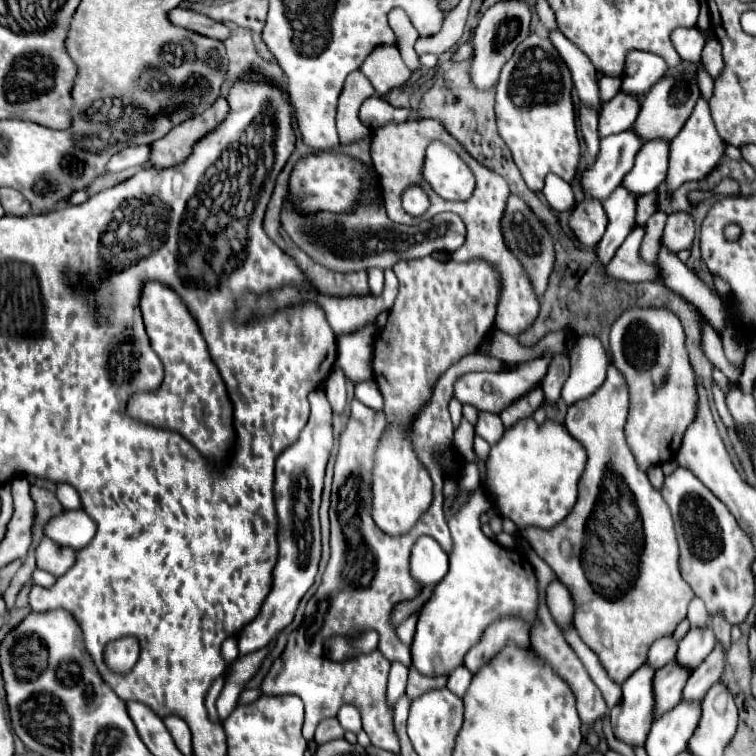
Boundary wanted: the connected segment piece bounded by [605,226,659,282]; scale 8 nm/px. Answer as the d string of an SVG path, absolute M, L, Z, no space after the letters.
M637 226L619 246L613 260L607 264L605 274L607 278L621 280L621 282L657 282L657 266L645 264L639 258L639 244L643 238L643 226Z

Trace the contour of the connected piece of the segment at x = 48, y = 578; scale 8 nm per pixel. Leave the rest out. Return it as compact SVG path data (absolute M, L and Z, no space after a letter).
M38 568L33 572L32 579L34 584L43 586L43 588L53 586L53 584L55 584L55 580L57 580L53 574L49 574L49 572L45 572L45 570L40 570Z

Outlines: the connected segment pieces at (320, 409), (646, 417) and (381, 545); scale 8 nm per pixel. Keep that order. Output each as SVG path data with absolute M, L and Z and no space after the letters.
M321 388L309 394L311 416L299 440L279 454L275 464L275 506L279 516L279 560L273 570L273 590L265 598L261 612L237 634L241 656L265 648L283 628L293 622L303 594L311 588L321 560L321 526L319 504L325 478L325 466L333 448L331 406Z
M629 308L609 332L613 364L629 384L631 408L625 424L627 444L641 470L677 456L681 438L695 416L695 374L689 364L685 334L679 318L663 308Z
M467 356L461 358L451 370L445 370L433 389L431 400L423 409L423 416L415 418L409 426L409 438L413 442L419 462L429 470L433 480L433 504L419 518L419 522L405 536L389 536L375 526L371 518L371 464L375 448L381 442L381 436L387 430L387 414L383 410L373 410L357 400L351 402L351 416L347 428L341 432L341 446L335 462L333 494L331 494L331 560L323 574L323 582L317 588L315 596L307 602L305 624L289 634L289 642L283 654L273 662L269 674L261 682L261 692L271 696L295 694L303 700L304 722L302 735L307 742L313 740L317 726L325 718L333 718L341 704L353 704L359 708L363 718L363 730L373 738L373 744L381 750L399 754L399 740L393 730L393 712L387 706L387 658L379 652L359 654L345 662L333 662L325 658L325 640L329 636L355 638L359 632L381 629L393 629L390 624L389 610L393 604L405 598L413 598L421 586L409 574L409 554L411 546L419 536L427 534L437 538L445 552L451 550L451 536L447 528L447 518L443 512L443 488L441 488L441 466L435 458L439 450L445 450L453 444L453 422L447 412L447 404L453 396L455 380L465 372L497 372L503 370L503 362L485 356Z

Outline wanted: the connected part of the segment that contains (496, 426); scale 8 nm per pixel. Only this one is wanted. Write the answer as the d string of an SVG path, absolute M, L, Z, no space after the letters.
M479 412L475 434L485 438L489 444L495 444L503 436L503 430L505 430L505 426L499 416L495 416L491 412Z

